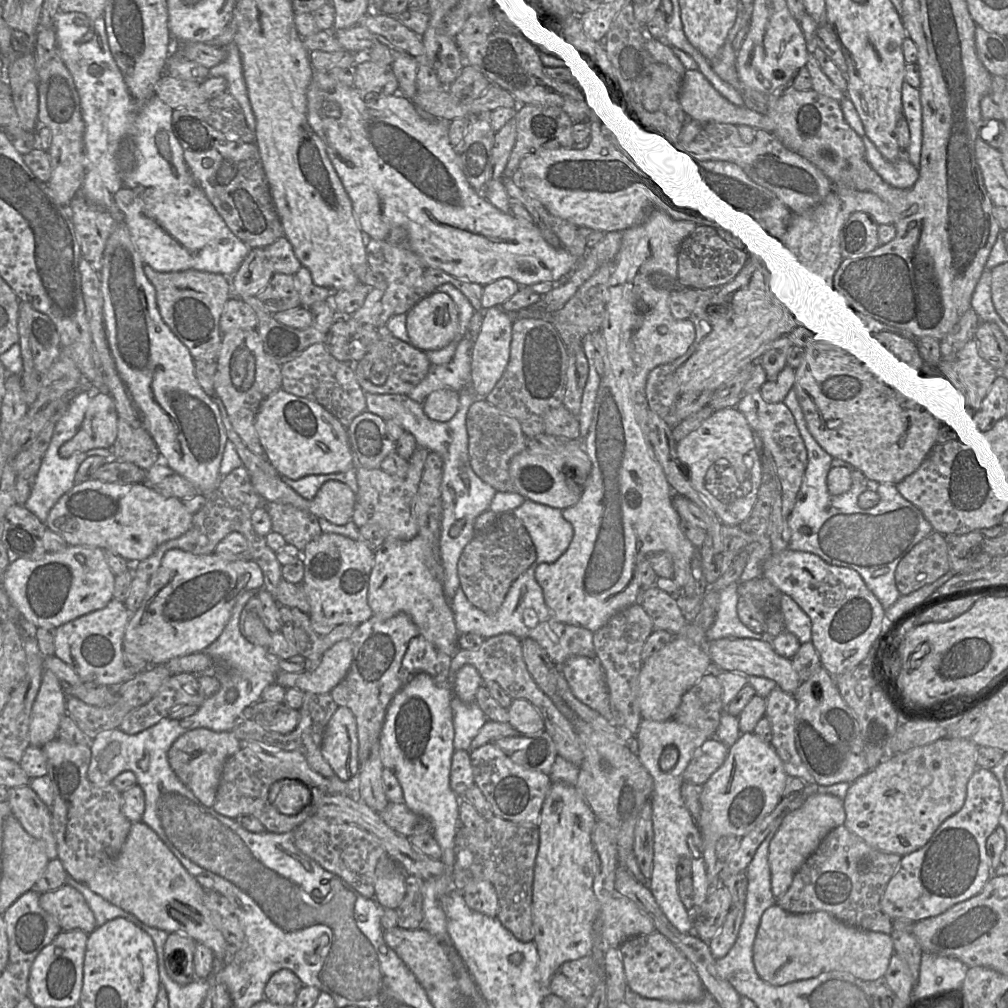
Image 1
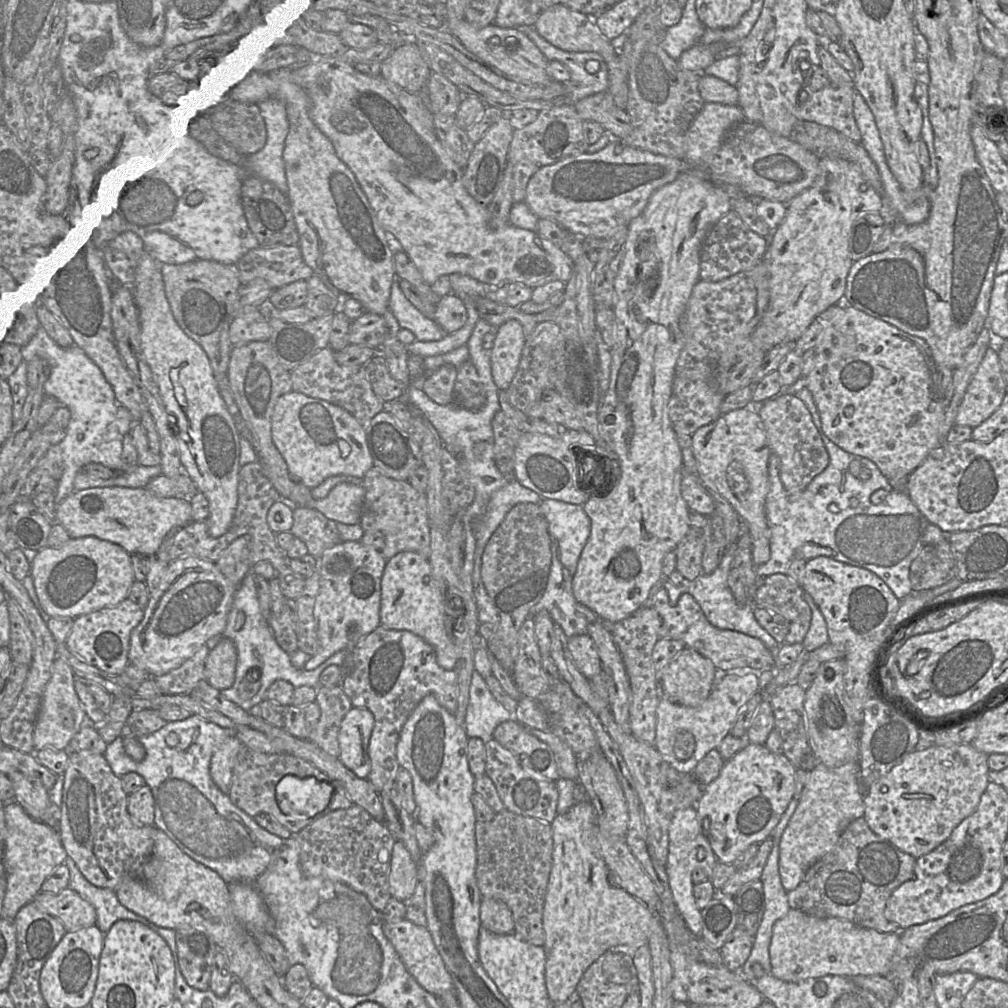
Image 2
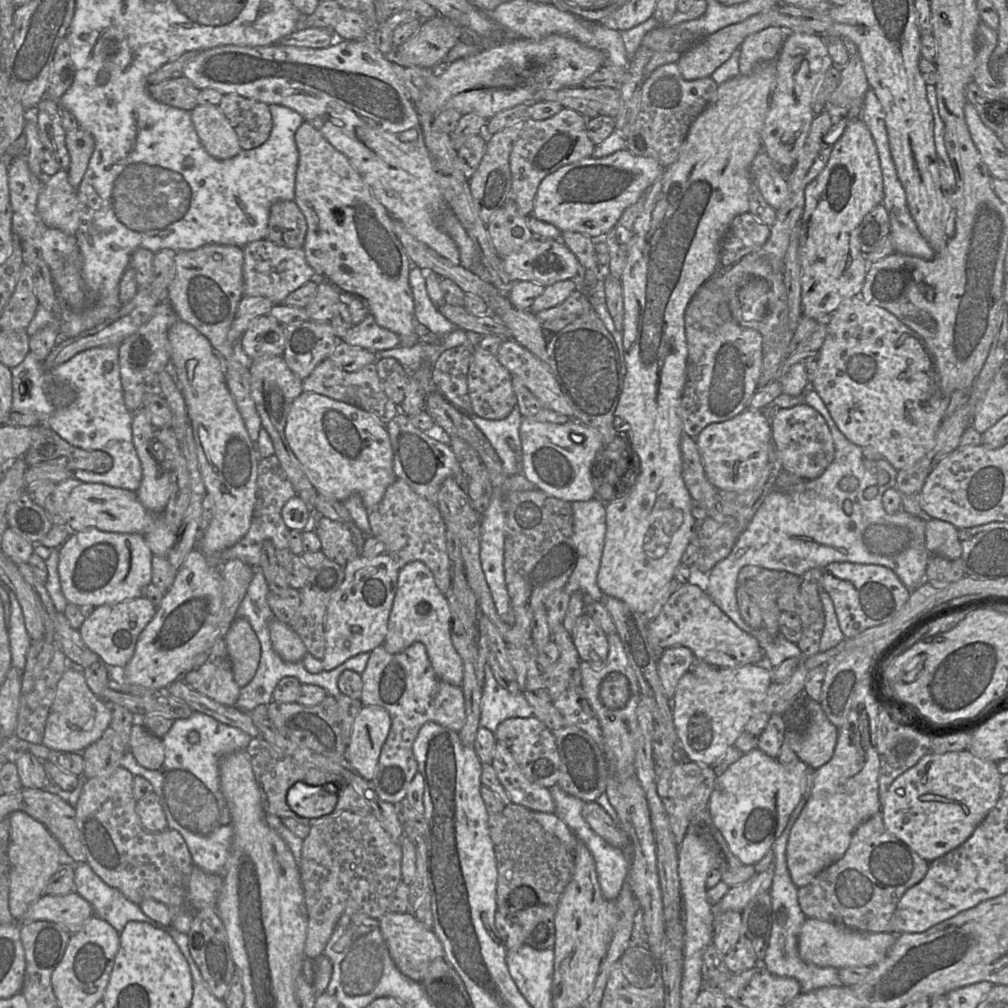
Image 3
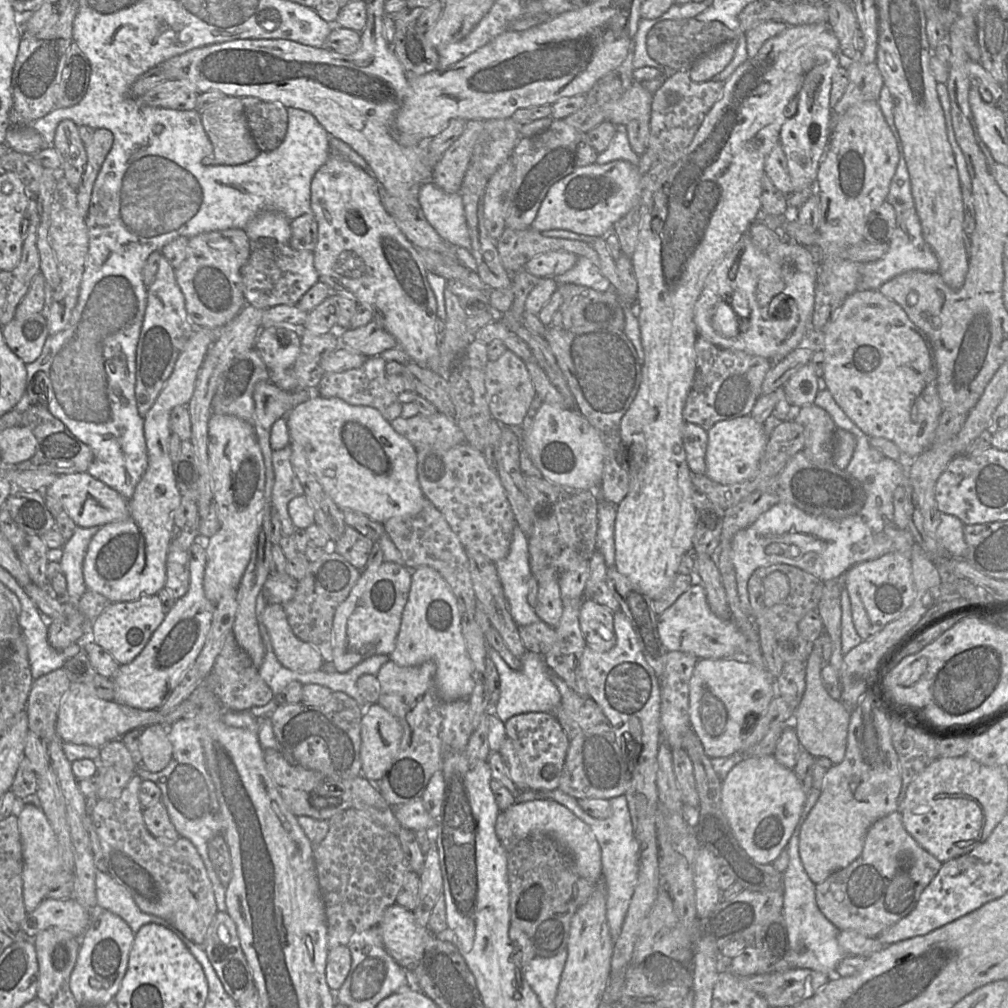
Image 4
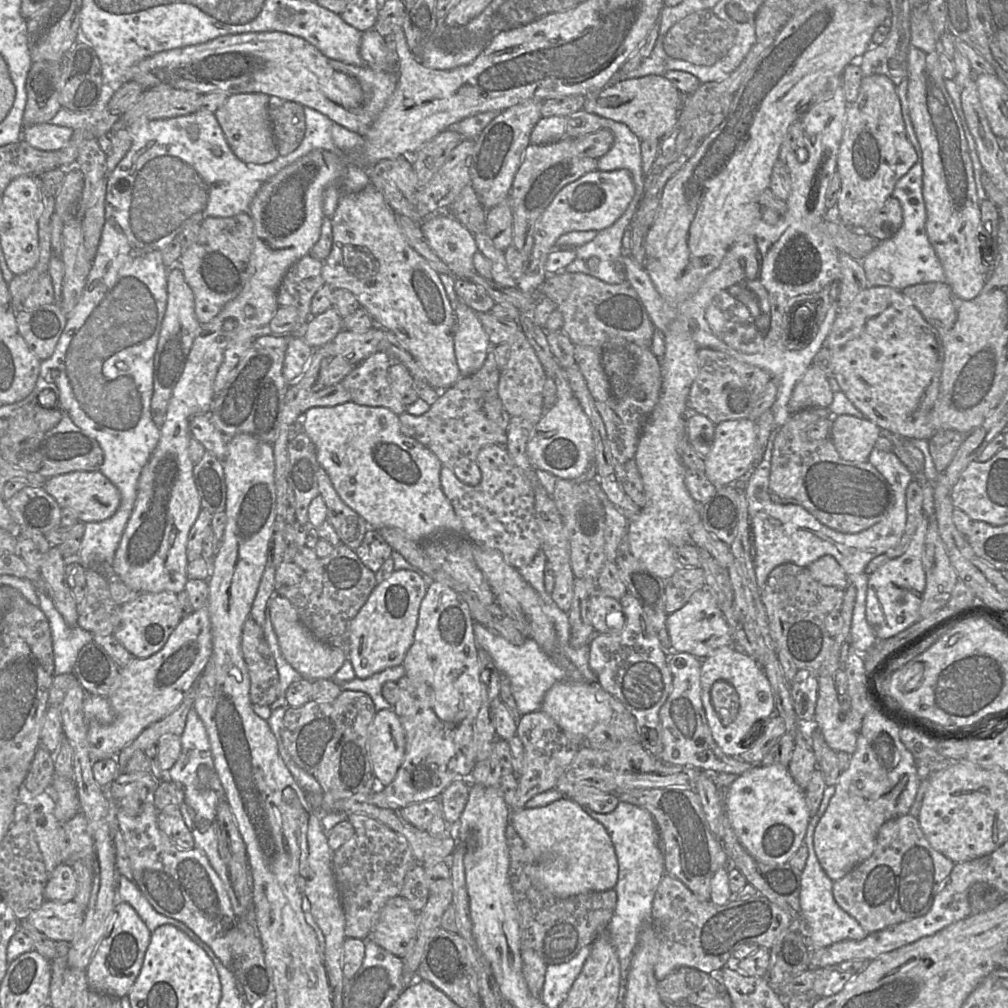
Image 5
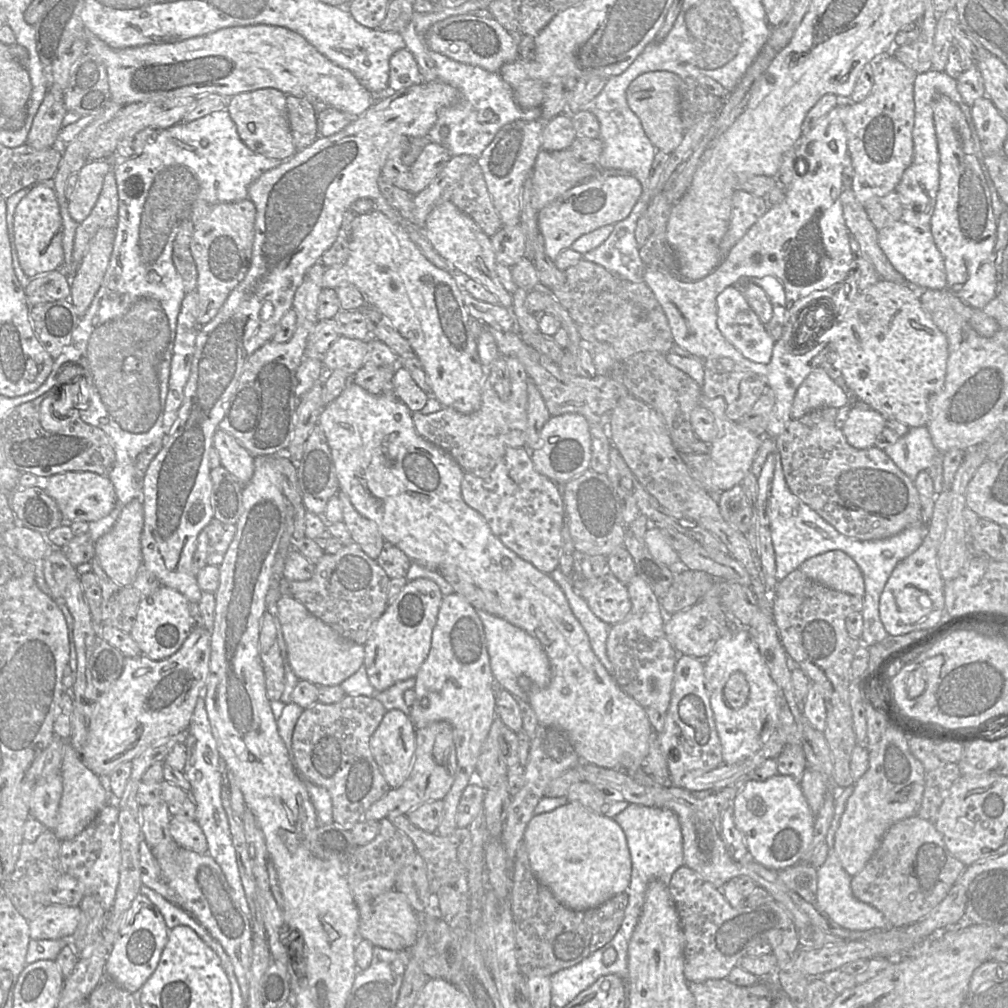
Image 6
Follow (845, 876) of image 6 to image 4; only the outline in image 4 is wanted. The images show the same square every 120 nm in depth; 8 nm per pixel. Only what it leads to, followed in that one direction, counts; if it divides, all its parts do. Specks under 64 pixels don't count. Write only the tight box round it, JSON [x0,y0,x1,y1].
[783,789,846,976]

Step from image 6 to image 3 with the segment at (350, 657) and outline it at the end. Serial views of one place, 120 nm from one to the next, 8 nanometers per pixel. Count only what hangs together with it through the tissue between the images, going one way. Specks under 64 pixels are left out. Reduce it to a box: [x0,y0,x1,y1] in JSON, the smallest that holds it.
[268,618,308,663]

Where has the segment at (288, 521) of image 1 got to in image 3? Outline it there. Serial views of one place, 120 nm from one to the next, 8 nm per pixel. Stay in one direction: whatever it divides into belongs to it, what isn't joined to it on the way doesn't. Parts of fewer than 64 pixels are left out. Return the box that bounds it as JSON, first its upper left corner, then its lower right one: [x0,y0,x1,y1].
[313,517,366,566]

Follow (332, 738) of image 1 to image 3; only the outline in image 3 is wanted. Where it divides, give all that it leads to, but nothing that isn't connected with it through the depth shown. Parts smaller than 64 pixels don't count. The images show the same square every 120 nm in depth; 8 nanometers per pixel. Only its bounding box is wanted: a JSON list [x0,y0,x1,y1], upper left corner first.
[344,705,390,782]

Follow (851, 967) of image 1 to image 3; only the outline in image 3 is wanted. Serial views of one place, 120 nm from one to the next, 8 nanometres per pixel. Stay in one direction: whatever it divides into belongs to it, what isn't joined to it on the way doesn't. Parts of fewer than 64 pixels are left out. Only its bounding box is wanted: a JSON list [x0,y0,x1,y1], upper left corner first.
[798,918,896,967]

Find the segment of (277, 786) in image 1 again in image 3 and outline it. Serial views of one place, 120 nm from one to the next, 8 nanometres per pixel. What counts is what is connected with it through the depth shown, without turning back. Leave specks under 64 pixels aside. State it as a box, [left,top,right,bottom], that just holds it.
[287,782,337,818]

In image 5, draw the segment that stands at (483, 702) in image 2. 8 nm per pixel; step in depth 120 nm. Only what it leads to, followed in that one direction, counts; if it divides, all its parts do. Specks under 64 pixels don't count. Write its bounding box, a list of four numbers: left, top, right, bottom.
[474,623,569,715]

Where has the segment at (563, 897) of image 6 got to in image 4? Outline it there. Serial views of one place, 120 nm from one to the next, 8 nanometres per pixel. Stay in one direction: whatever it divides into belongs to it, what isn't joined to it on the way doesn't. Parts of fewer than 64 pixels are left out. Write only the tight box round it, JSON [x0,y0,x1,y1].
[504,800,602,883]

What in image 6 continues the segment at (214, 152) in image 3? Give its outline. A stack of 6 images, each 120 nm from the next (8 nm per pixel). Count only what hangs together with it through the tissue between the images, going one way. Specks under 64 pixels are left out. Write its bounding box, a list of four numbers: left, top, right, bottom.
[226,88,296,160]

